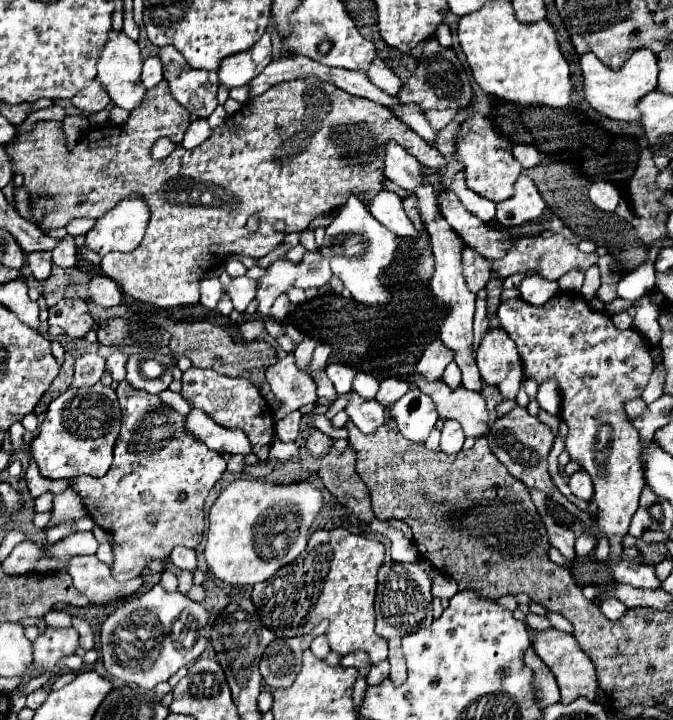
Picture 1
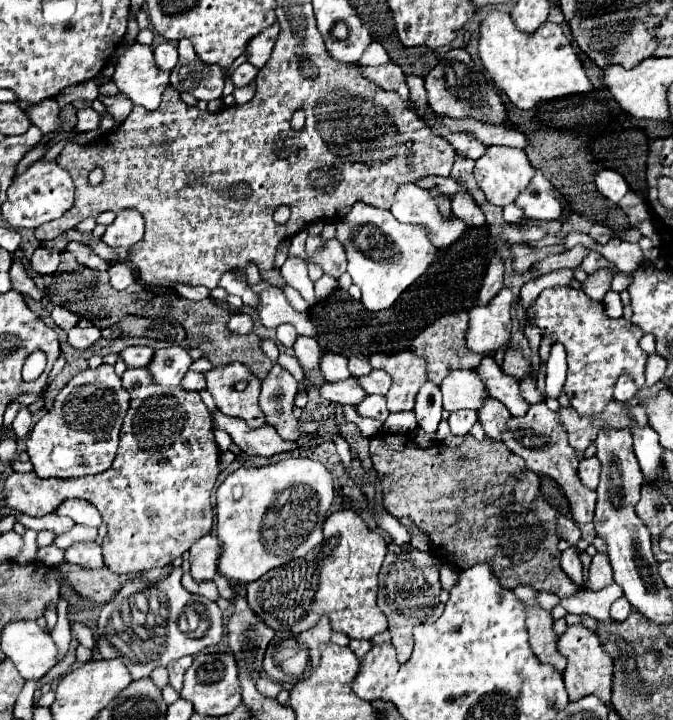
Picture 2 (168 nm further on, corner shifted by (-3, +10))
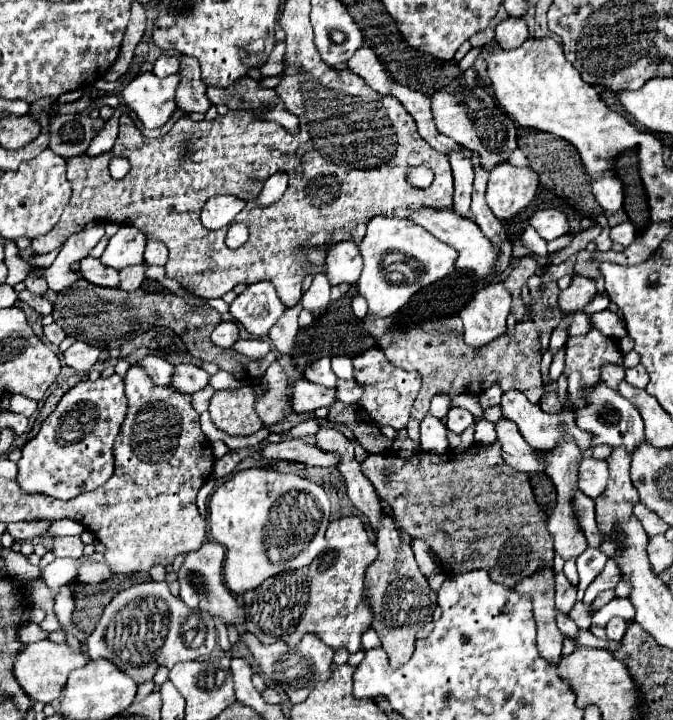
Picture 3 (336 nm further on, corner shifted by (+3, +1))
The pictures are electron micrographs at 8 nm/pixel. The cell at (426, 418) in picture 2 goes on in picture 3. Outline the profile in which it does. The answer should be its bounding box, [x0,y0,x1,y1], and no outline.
[421,415,449,455]

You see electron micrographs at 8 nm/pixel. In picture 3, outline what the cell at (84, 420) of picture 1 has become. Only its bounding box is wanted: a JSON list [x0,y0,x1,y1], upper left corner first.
[15,375,127,501]

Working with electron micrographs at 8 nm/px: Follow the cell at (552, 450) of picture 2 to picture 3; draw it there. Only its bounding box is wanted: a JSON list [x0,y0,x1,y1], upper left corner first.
[575,493,603,547]

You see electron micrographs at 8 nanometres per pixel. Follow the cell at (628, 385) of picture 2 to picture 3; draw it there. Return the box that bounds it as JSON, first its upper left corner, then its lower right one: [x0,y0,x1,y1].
[601,363,625,389]

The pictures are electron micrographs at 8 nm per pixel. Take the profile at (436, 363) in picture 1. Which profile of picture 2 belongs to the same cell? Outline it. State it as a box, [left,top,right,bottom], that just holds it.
[369,350,427,412]

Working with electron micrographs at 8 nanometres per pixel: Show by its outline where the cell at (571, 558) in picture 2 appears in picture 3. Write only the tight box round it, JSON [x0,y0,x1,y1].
[555,573,577,613]

